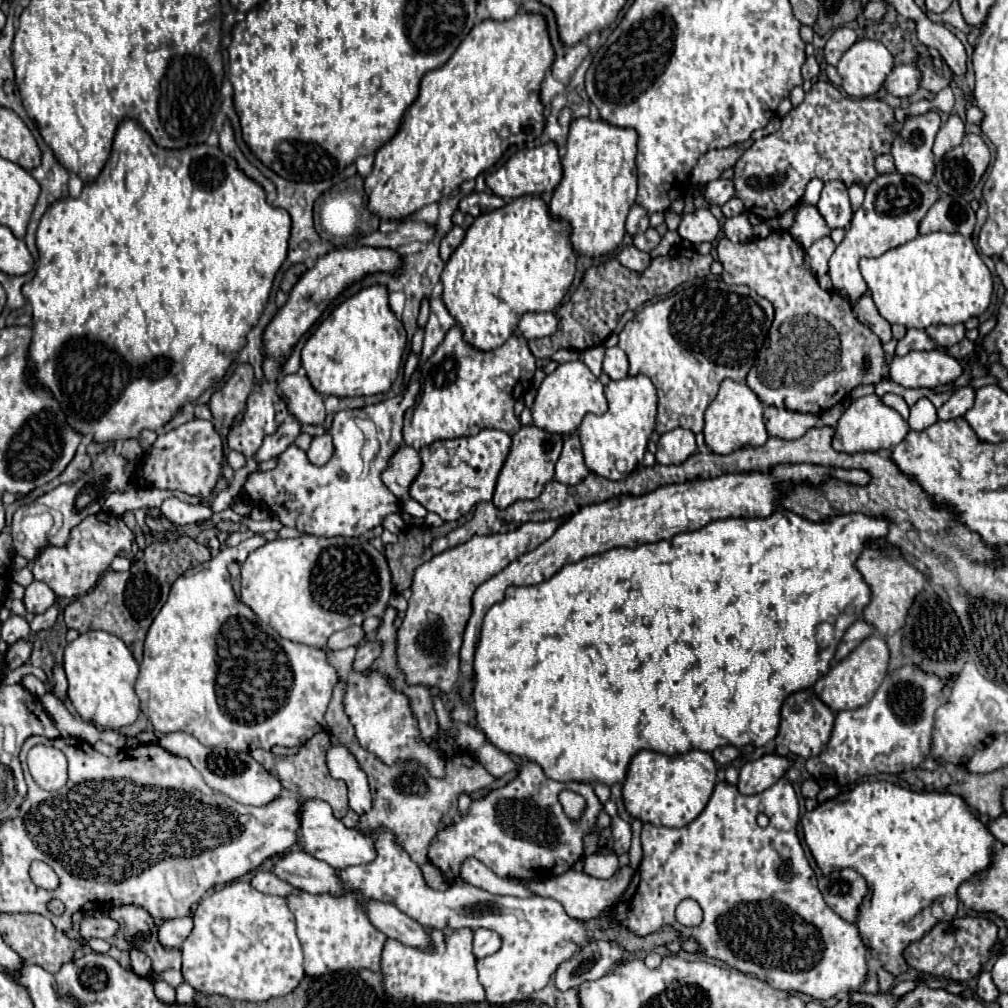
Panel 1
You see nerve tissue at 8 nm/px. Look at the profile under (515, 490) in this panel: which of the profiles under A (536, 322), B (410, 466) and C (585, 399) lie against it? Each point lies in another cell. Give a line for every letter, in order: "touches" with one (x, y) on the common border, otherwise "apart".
A: apart
B: apart
C: touches (547, 430)

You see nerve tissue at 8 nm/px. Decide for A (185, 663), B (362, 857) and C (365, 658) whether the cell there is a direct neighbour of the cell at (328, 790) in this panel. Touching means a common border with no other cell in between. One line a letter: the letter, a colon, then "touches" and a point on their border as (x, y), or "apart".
A: touches (312, 736)
B: touches (326, 803)
C: apart

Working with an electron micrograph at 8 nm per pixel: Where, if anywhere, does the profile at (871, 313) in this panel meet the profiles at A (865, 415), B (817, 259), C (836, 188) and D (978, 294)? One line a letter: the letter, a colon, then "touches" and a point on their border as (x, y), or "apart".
A: apart
B: apart
C: apart
D: touches (879, 311)

